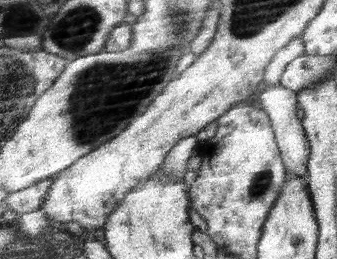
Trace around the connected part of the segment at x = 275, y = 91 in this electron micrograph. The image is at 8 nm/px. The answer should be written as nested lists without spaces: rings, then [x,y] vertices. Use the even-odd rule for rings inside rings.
[[[281,84],[272,85],[269,88],[264,87],[258,103],[271,116],[282,156],[284,156],[283,159],[289,168],[289,174],[298,174],[298,176],[304,176],[308,179],[311,145],[303,120],[298,116],[299,92],[285,88]]]

